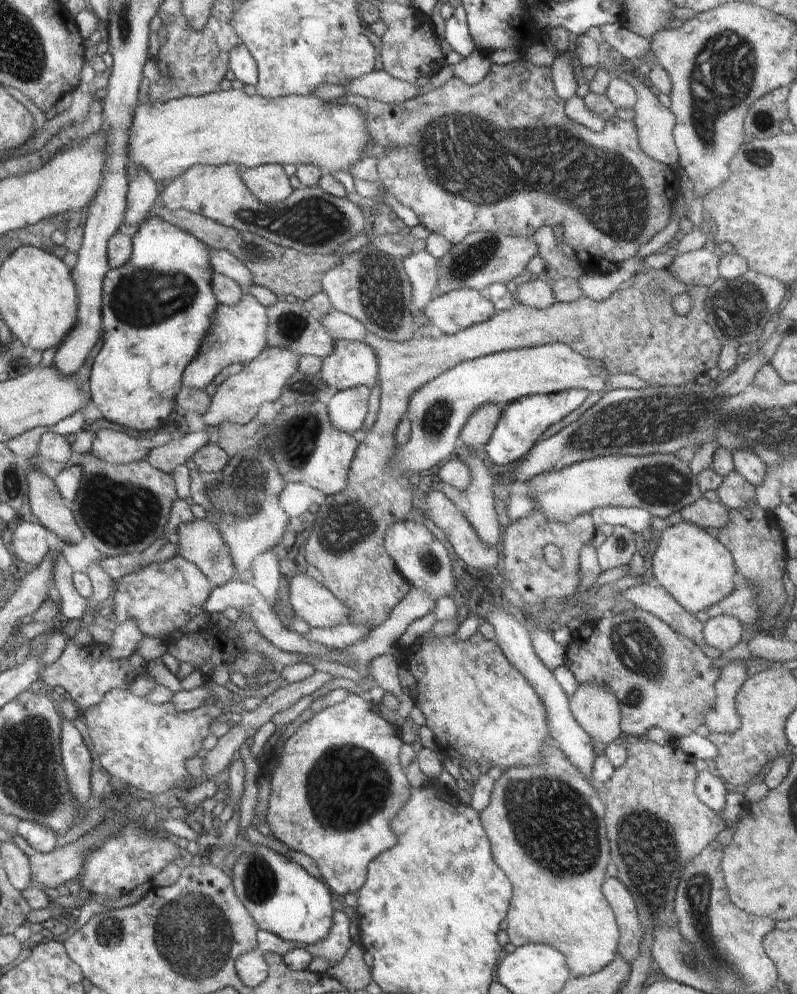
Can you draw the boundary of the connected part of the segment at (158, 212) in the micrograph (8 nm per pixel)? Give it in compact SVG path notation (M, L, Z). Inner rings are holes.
M155 202L150 214L147 218L151 216L159 216L160 218L170 222L172 225L179 229L183 229L190 234L193 234L200 242L203 242L210 249L224 249L233 254L238 260L251 272L251 282L252 284L264 286L268 288L278 296L279 298L289 298L293 300L299 300L300 302L305 301L307 298L314 296L322 292L323 286L321 285L321 280L324 273L327 273L329 270L332 270L335 266L342 264L349 258L349 254L346 253L342 256L338 255L307 255L301 252L298 252L294 249L289 249L269 240L266 240L264 237L258 236L257 234L251 232L240 232L232 227L224 226L219 222L210 220L206 216L202 216L197 212L192 212L186 210L185 208L178 208L178 210L168 210L165 206L162 206L161 203Z

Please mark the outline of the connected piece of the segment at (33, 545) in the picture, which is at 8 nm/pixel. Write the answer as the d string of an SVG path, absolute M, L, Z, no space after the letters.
M17 519L13 523L13 537L10 550L16 558L18 564L40 564L48 554L48 544L46 543L47 528L41 524L26 522Z

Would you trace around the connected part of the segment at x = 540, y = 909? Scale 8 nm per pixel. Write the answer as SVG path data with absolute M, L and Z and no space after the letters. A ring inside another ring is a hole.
M548 738L548 741L542 745L541 755L542 760L538 764L506 770L500 778L495 780L490 804L479 812L480 820L484 824L484 830L486 830L488 838L490 838L490 848L492 848L494 862L508 876L508 880L512 882L512 890L514 890L514 896L512 896L512 902L510 902L510 908L508 908L508 926L503 924L503 927L507 931L509 942L512 942L516 947L538 943L557 948L565 956L571 977L594 974L615 959L615 956L618 954L617 944L620 936L615 921L615 914L601 889L602 883L608 877L606 866L608 865L608 854L610 854L610 850L608 850L610 848L608 846L608 836L606 836L606 825L604 824L606 807L597 784L590 782L570 762L570 759L564 754L564 751L556 744L554 739Z

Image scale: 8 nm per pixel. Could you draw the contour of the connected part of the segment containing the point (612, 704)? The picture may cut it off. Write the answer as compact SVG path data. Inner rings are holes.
M588 681L580 683L569 697L569 707L575 721L594 742L609 745L620 741L622 732L621 708L612 689Z

